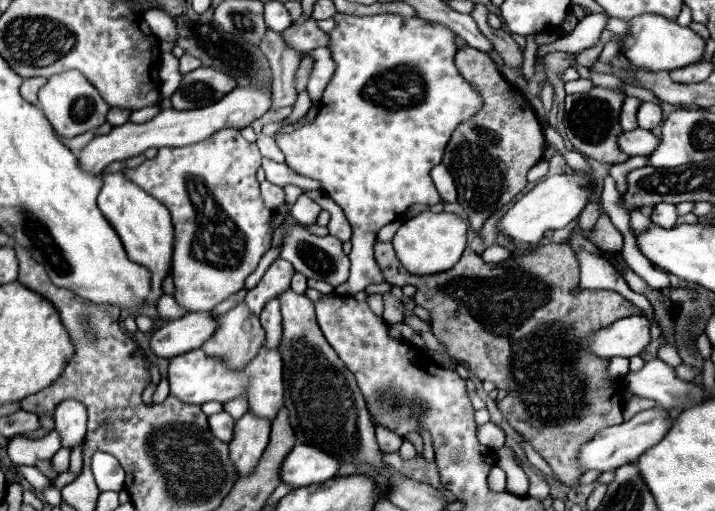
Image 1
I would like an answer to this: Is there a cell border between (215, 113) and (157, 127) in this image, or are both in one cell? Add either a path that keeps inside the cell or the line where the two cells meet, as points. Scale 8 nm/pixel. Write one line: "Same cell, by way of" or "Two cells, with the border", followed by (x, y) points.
Same cell, by way of (167, 130)

